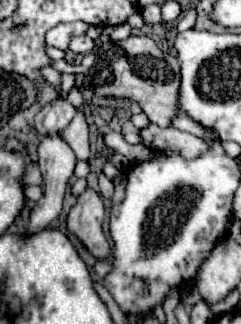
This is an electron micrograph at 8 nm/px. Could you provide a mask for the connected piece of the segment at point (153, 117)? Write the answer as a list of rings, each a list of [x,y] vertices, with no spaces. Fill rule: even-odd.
[[[101,33],[99,39],[103,45],[93,69],[85,75],[83,85],[91,87],[95,95],[115,95],[137,101],[151,123],[171,127],[171,121],[179,113],[179,59],[163,53],[147,35],[131,35],[125,41],[111,41],[107,33]]]

